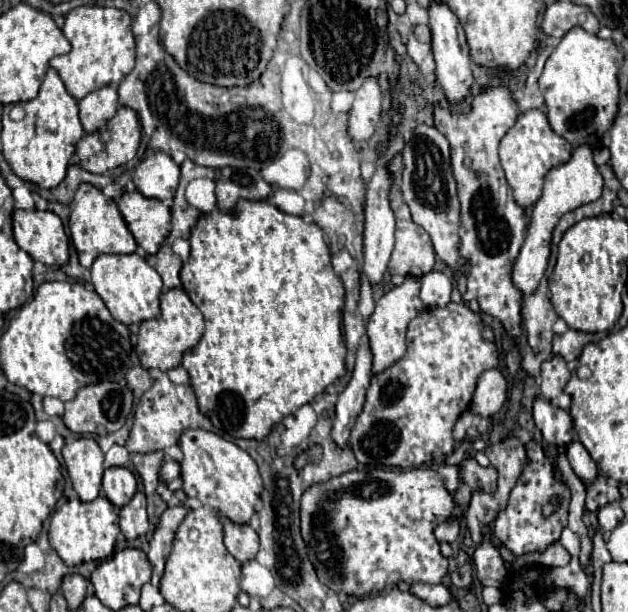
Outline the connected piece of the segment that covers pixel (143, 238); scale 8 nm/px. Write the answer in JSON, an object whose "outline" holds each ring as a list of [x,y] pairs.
{"outline":[[[139,191],[123,193],[117,203],[129,231],[145,253],[157,253],[161,241],[169,235],[171,213],[159,199],[149,199]]]}

